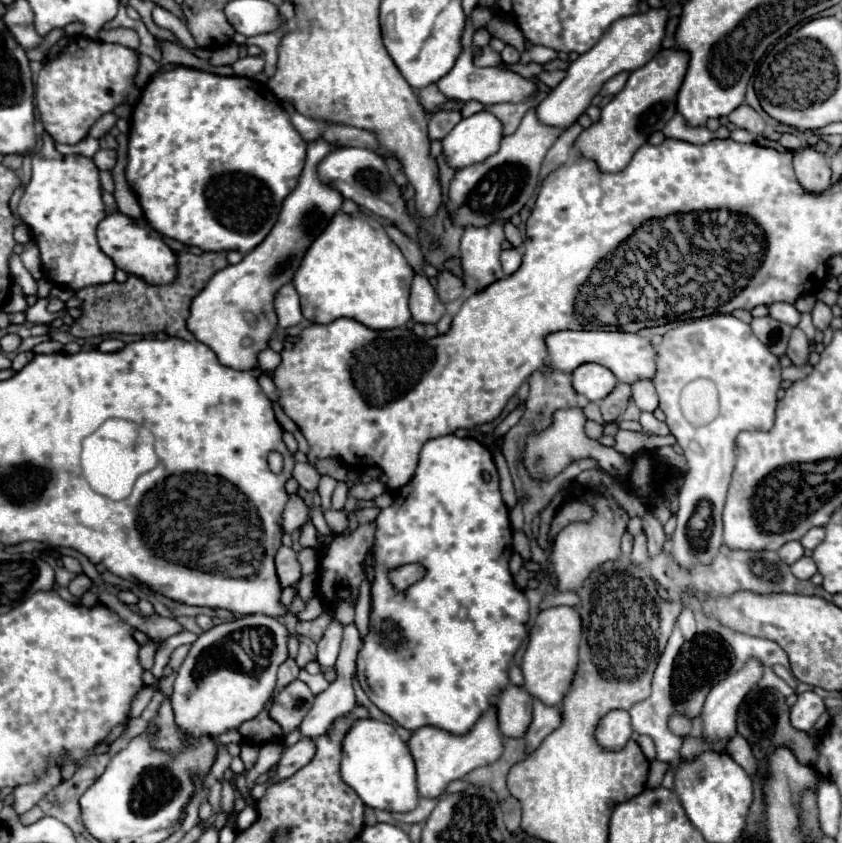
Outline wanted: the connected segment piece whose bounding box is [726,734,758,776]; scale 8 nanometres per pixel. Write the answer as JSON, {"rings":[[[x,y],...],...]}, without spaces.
{"rings":[[[734,736],[730,742],[728,742],[728,754],[750,774],[750,776],[754,776],[756,774],[756,770],[758,770],[758,760],[756,760],[756,756],[754,756],[754,752],[752,752],[752,748],[750,748],[750,744],[748,744],[748,740],[744,738],[744,736]]]}

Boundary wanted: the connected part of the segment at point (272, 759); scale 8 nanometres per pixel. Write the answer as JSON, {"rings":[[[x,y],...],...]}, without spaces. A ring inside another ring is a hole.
{"rings":[[[270,742],[270,744],[262,744],[258,750],[258,762],[256,766],[248,772],[250,780],[256,780],[260,774],[264,774],[266,770],[270,770],[272,766],[278,764],[282,756],[282,746],[278,742]]]}

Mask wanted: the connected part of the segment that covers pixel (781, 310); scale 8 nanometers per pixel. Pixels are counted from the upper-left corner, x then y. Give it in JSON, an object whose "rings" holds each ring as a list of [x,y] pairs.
{"rings":[[[770,304],[768,310],[770,310],[770,316],[778,322],[784,322],[790,326],[796,326],[800,322],[800,312],[794,308],[794,304]]]}

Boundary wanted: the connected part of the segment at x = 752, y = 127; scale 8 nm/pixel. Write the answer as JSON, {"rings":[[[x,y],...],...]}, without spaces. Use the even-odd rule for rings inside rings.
{"rings":[[[740,104],[740,106],[728,116],[728,120],[730,120],[734,126],[744,128],[744,130],[748,130],[748,132],[752,132],[752,134],[762,134],[764,128],[766,128],[766,122],[762,120],[762,116],[760,116],[752,106],[748,106],[748,104]]]}

